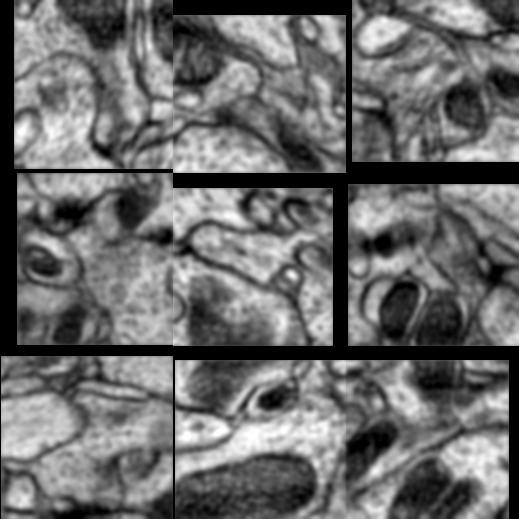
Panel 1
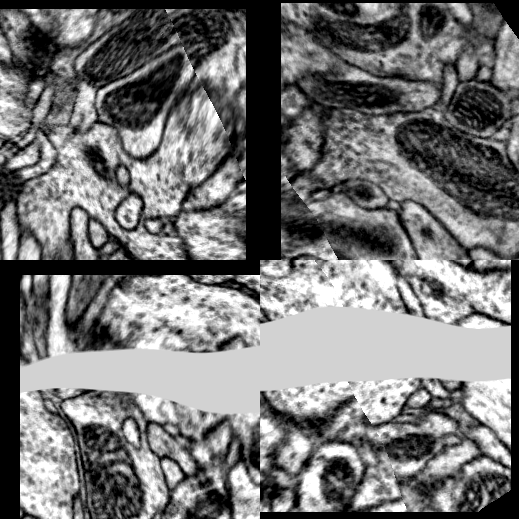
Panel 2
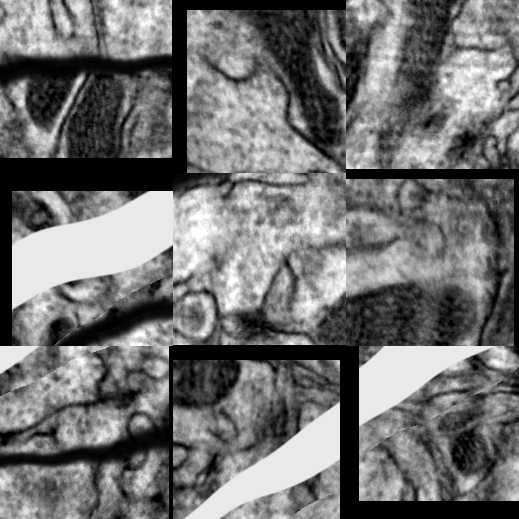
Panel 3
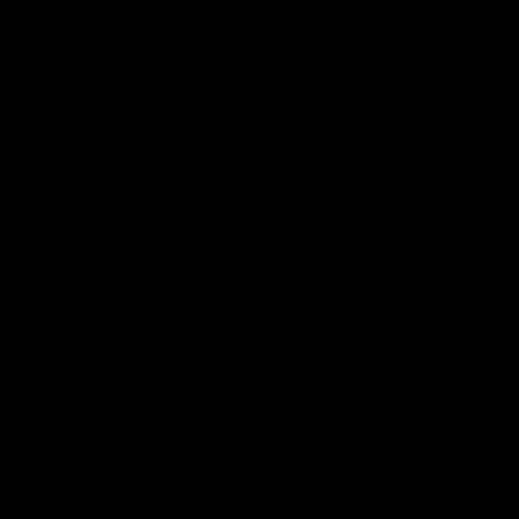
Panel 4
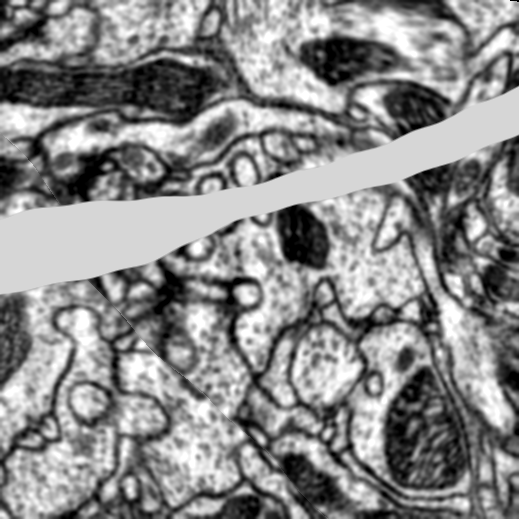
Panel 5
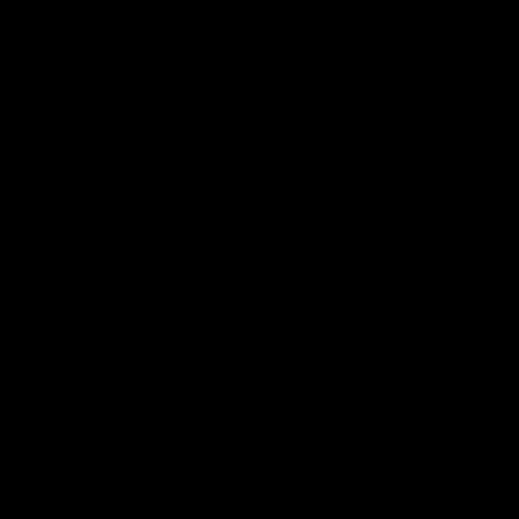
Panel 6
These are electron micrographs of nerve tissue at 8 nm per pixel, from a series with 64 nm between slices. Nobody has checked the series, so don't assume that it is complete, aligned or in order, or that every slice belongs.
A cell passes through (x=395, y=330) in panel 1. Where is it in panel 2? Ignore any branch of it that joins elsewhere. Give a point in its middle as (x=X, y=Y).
(x=141, y=106)

